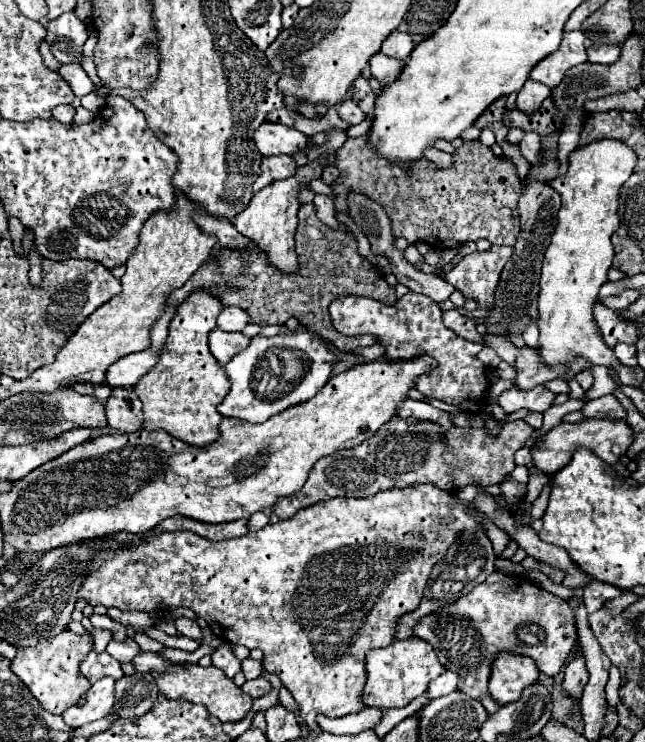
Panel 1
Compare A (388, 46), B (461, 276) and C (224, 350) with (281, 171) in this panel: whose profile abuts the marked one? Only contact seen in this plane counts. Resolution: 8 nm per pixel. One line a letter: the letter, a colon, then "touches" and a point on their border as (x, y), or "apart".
A: apart
B: apart
C: apart

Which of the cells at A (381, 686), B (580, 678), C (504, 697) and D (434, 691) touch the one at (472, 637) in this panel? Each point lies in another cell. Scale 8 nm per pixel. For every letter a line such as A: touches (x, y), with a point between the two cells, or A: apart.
A: touches (432, 647)
B: touches (569, 658)
C: touches (493, 661)
D: touches (456, 673)

